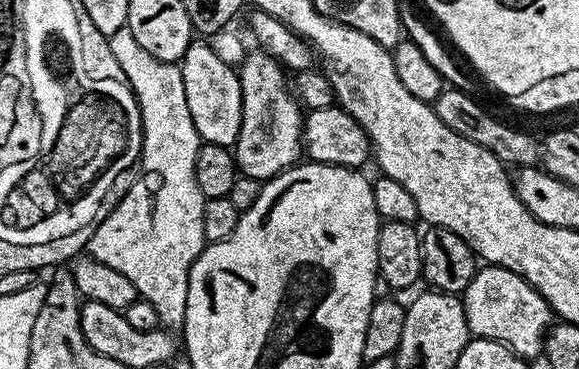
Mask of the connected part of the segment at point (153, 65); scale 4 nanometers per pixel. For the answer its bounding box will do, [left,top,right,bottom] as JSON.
[87,25,207,332]

